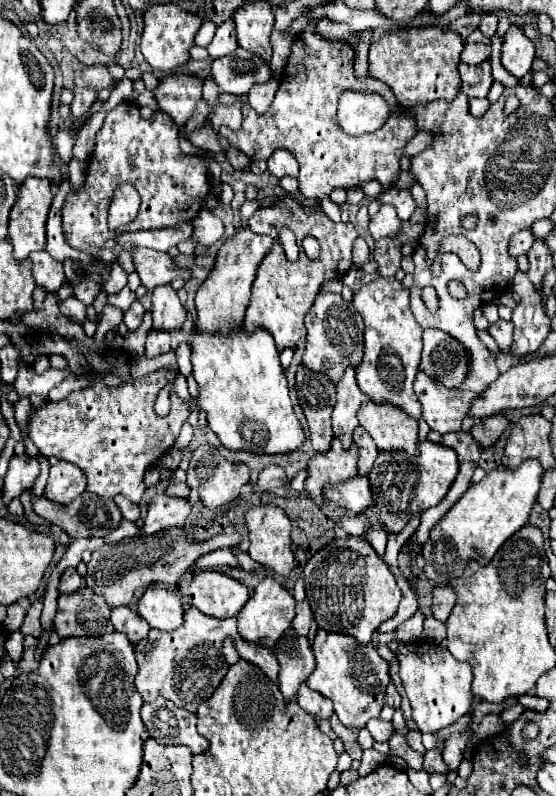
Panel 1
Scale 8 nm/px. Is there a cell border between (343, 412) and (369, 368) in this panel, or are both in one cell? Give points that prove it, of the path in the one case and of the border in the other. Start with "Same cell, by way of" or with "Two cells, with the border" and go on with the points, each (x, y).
Two cells, with the border (356, 367), (356, 377), (359, 383), (359, 388), (362, 388), (363, 392), (367, 394), (368, 397), (370, 397), (370, 401)

